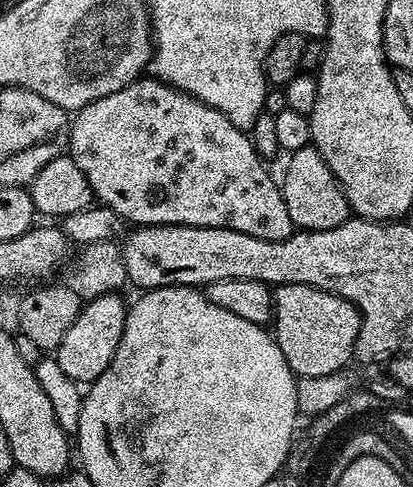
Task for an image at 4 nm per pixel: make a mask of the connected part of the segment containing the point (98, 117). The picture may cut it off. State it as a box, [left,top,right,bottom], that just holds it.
[69,75,296,241]

